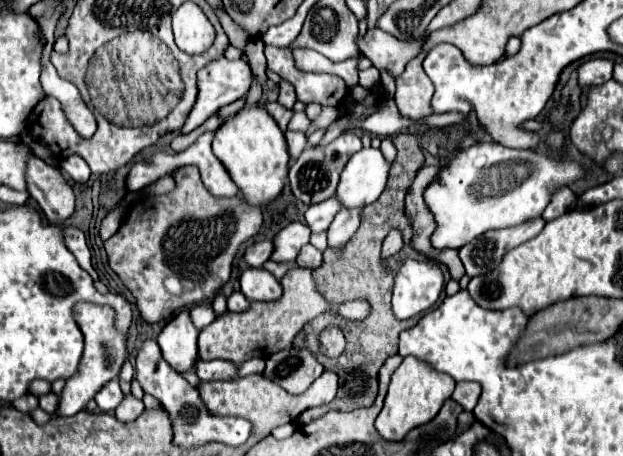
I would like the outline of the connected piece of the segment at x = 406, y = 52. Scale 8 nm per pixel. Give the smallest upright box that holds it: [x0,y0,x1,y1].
[356,29,422,79]

